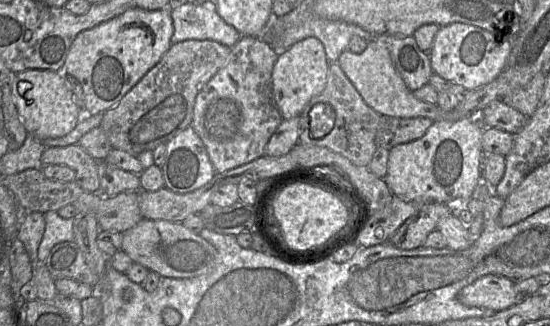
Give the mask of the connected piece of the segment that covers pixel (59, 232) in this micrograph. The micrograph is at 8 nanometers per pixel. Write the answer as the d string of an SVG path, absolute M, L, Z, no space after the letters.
M56 211L44 213L45 230L38 247L37 258L44 263L51 249L58 243L74 241L74 218L62 218Z

